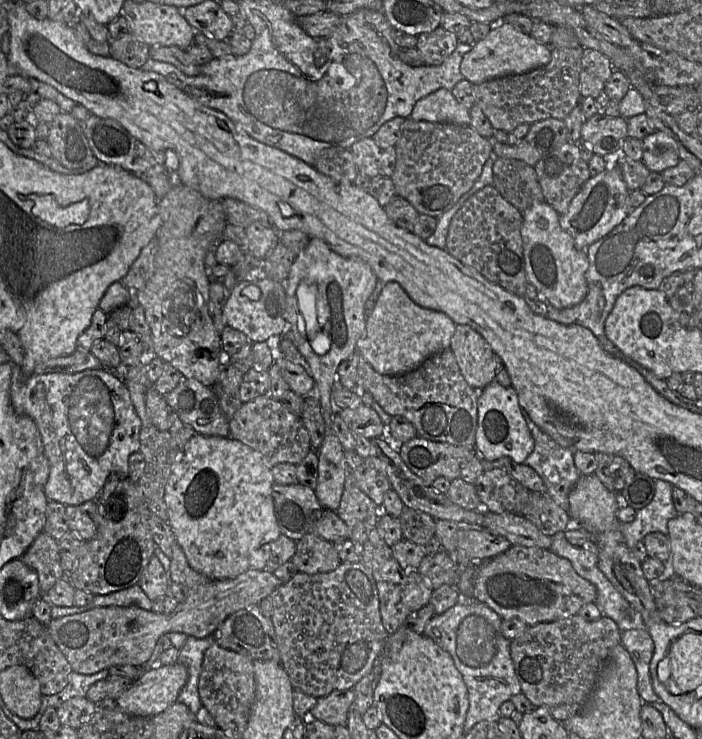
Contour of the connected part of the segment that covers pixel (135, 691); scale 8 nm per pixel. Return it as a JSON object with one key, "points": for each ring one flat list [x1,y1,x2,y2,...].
{"points":[[182,663,144,668,134,685,114,700,124,712,136,716,153,716,178,702,178,696,187,683,188,668]]}

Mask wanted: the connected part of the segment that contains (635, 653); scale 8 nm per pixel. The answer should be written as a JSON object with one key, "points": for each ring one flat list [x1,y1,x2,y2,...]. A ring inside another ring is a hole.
{"points":[[645,628,621,630,620,644,635,664,637,689,642,701,645,704,661,701,653,689,650,675,650,661,654,652,654,642,650,634]]}

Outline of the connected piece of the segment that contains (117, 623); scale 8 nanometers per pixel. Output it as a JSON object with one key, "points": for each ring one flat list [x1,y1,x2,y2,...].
{"points":[[249,570,234,579,208,580,190,589,183,603,170,614,156,613,139,607,95,607,52,618,46,624,46,629,73,671,77,673,95,674,115,665,144,666,150,660,161,636,179,632,188,637,211,639,229,616,244,608,258,606,283,583,267,570]]}

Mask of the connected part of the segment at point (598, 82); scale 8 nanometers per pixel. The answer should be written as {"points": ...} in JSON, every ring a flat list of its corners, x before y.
{"points":[[584,50,579,84,581,96,597,98,604,93,605,83,614,70,611,60,606,55,598,50]]}

